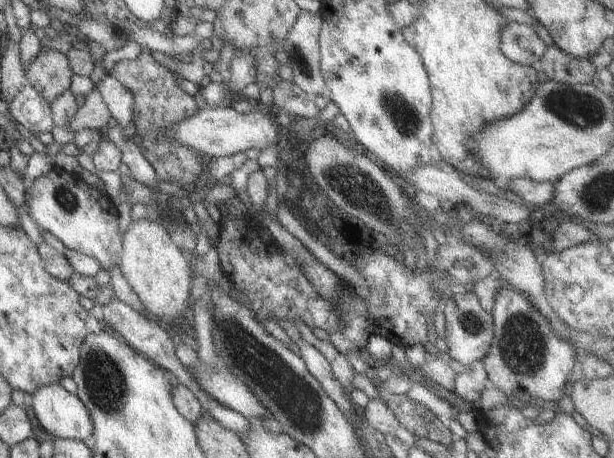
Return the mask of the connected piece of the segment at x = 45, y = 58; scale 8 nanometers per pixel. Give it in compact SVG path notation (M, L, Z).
M42 46L25 71L26 84L33 86L47 101L70 89L73 76L66 54Z

